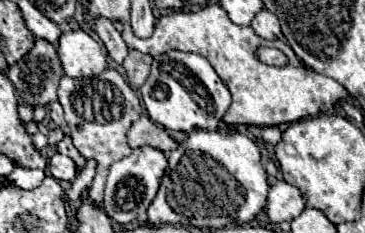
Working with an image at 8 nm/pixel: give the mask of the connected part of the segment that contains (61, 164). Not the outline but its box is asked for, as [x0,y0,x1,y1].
[48,154,76,182]

